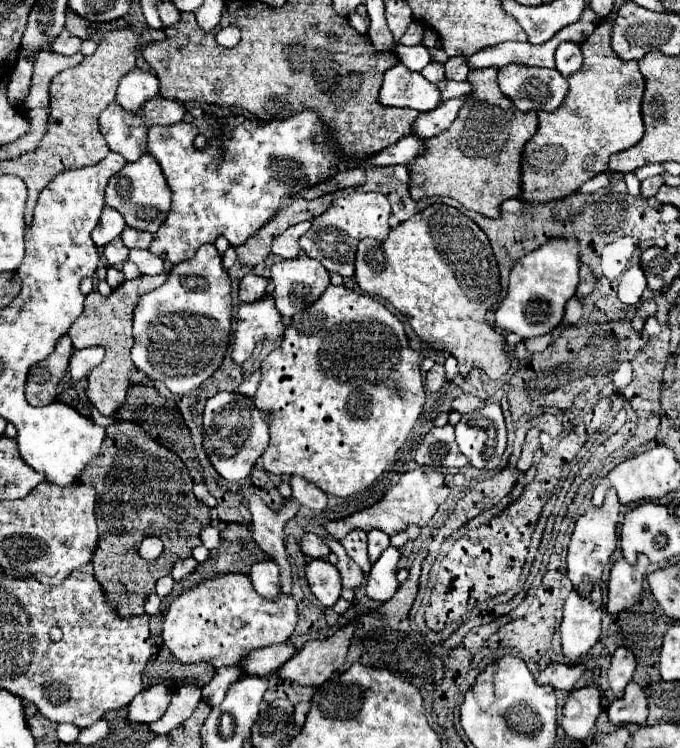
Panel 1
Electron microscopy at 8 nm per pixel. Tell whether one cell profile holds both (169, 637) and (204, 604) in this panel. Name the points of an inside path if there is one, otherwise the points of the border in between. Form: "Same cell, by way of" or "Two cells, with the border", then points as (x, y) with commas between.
Same cell, by way of (182, 617)

